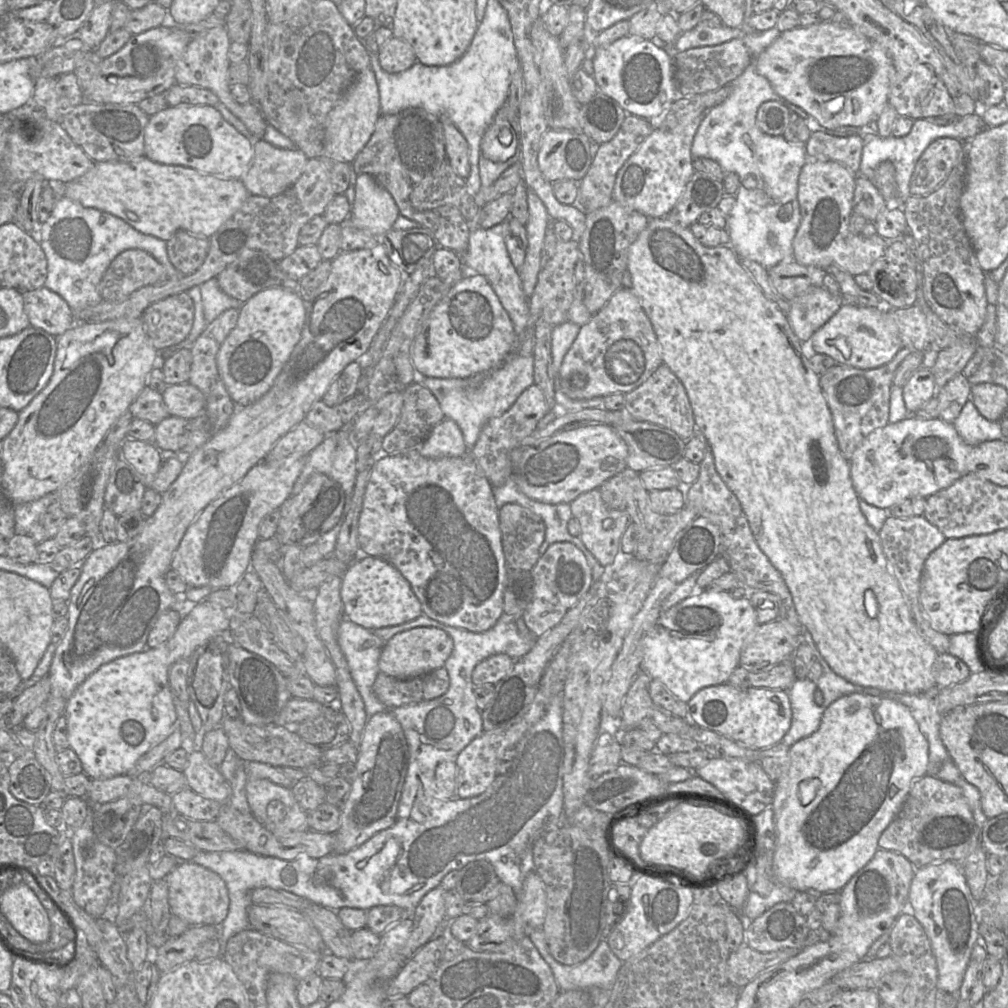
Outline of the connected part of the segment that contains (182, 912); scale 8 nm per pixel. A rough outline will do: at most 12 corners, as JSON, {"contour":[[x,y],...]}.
{"contour":[[182,861],[165,878],[173,915],[220,925],[230,899],[218,874]]}

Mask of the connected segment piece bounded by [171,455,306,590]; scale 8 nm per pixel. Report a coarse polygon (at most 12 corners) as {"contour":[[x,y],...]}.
{"contour":[[306,455],[262,461],[186,529],[171,568],[235,586]]}

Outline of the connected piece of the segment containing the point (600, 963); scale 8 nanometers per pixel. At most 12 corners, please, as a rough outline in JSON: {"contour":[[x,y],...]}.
{"contour":[[601,940],[592,955],[574,966],[551,954],[560,991],[611,990],[623,962]]}

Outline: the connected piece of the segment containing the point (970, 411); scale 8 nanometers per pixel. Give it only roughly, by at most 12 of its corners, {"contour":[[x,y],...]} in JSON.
{"contour":[[969,399],[952,423],[970,445],[1004,439]]}

